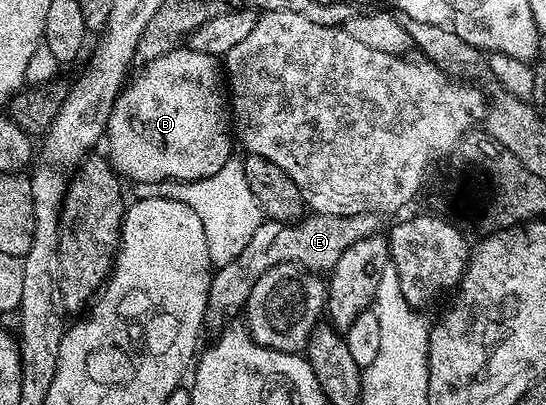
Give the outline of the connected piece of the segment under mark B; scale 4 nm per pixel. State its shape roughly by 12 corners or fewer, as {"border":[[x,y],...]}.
{"border":[[177,47],[110,111],[106,156],[142,185],[234,155],[221,62]]}

